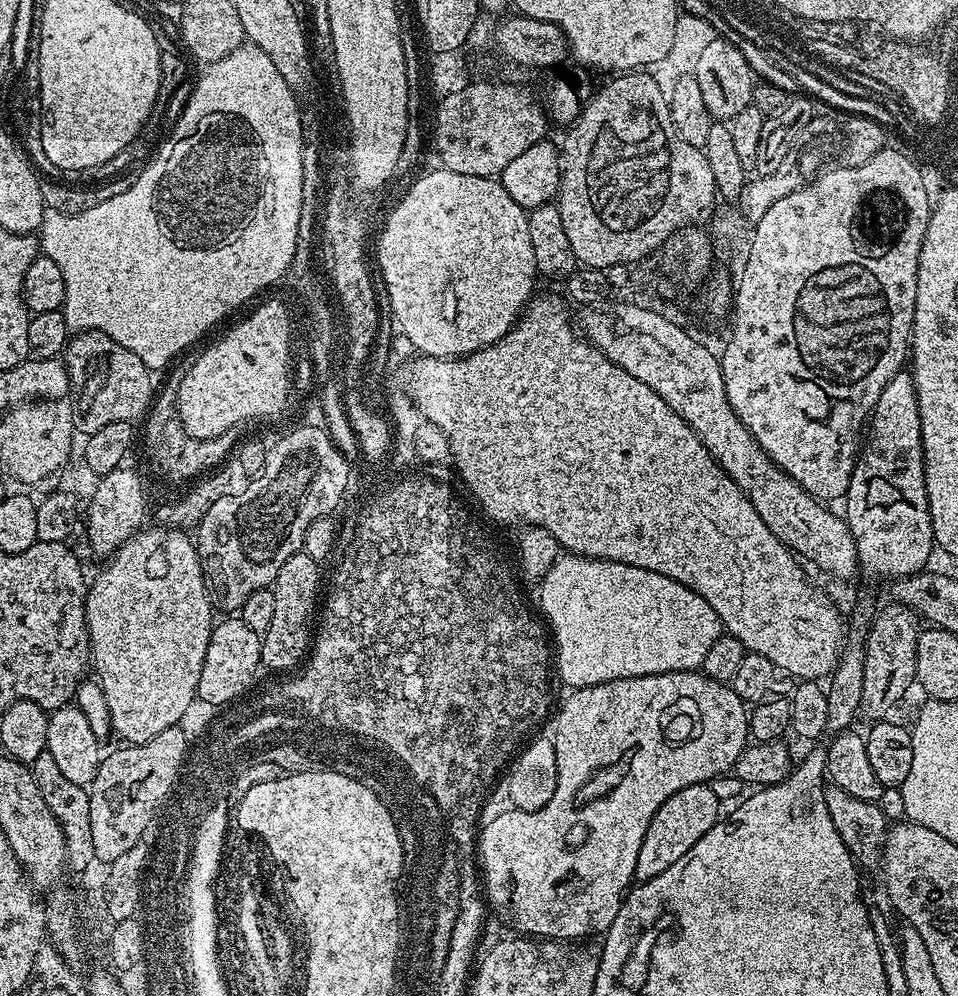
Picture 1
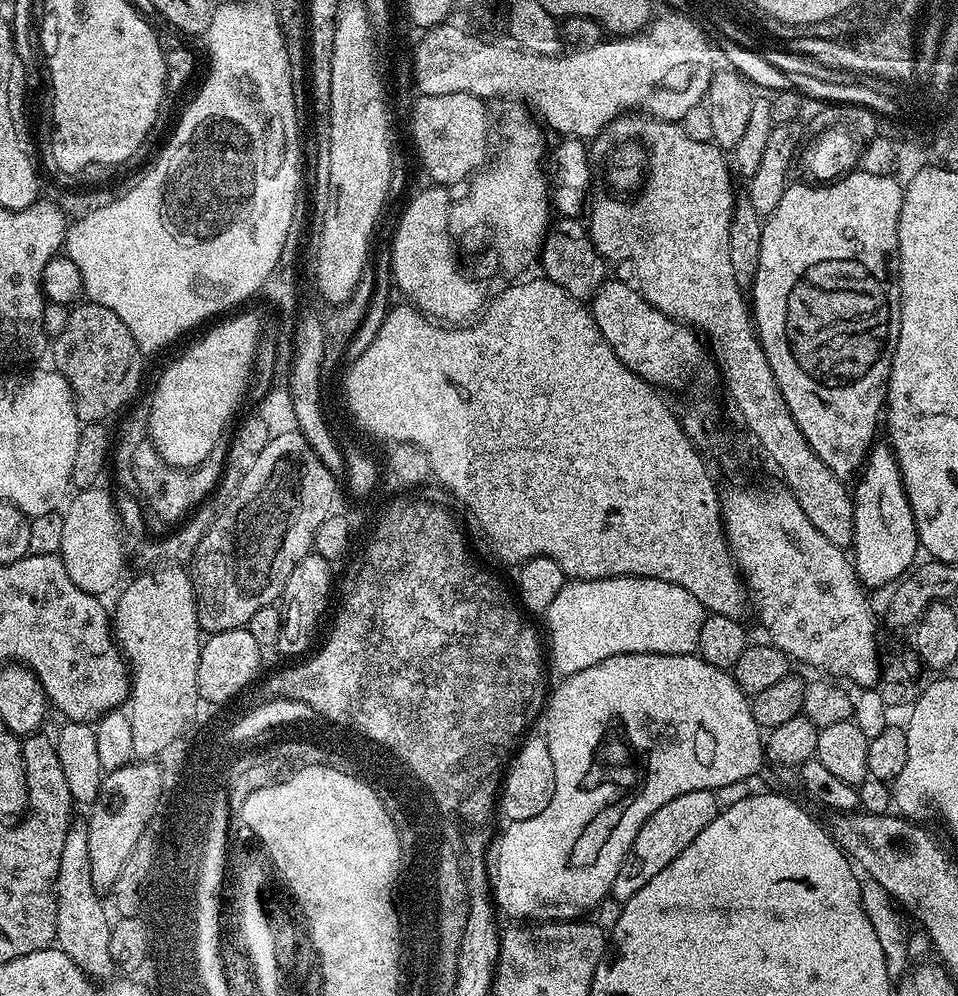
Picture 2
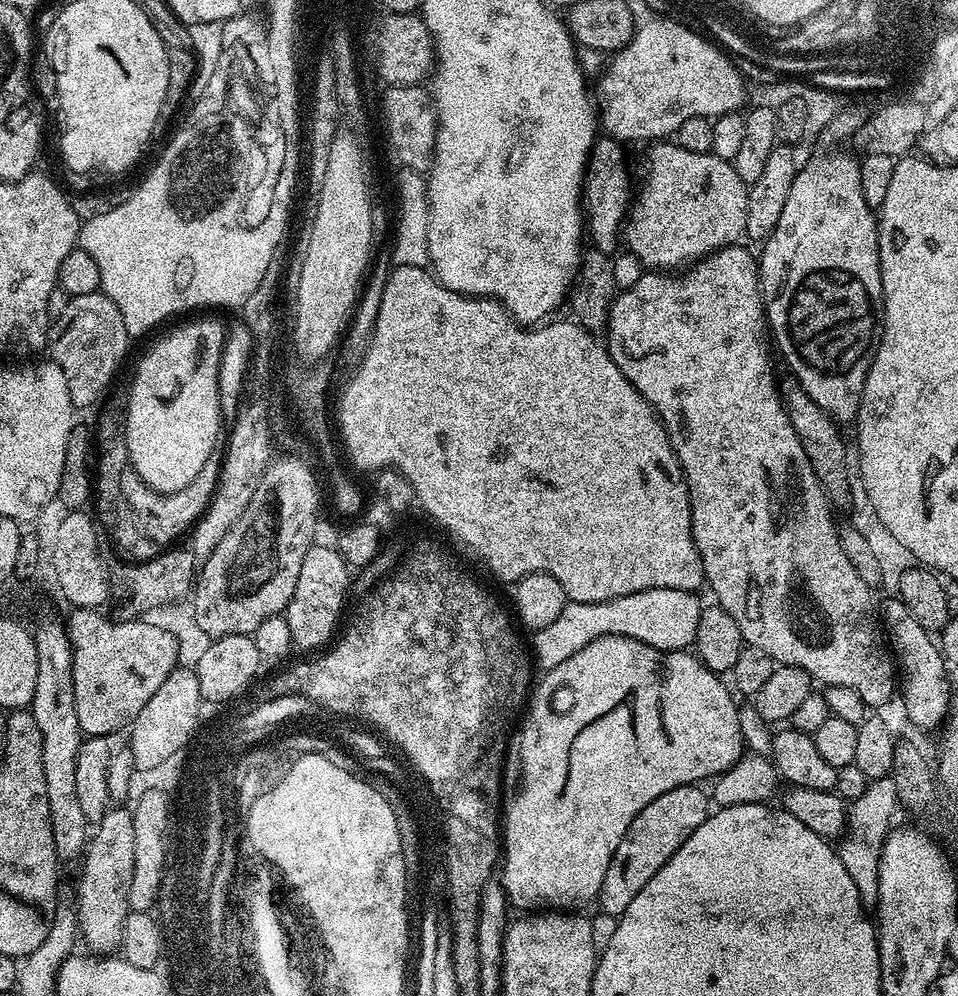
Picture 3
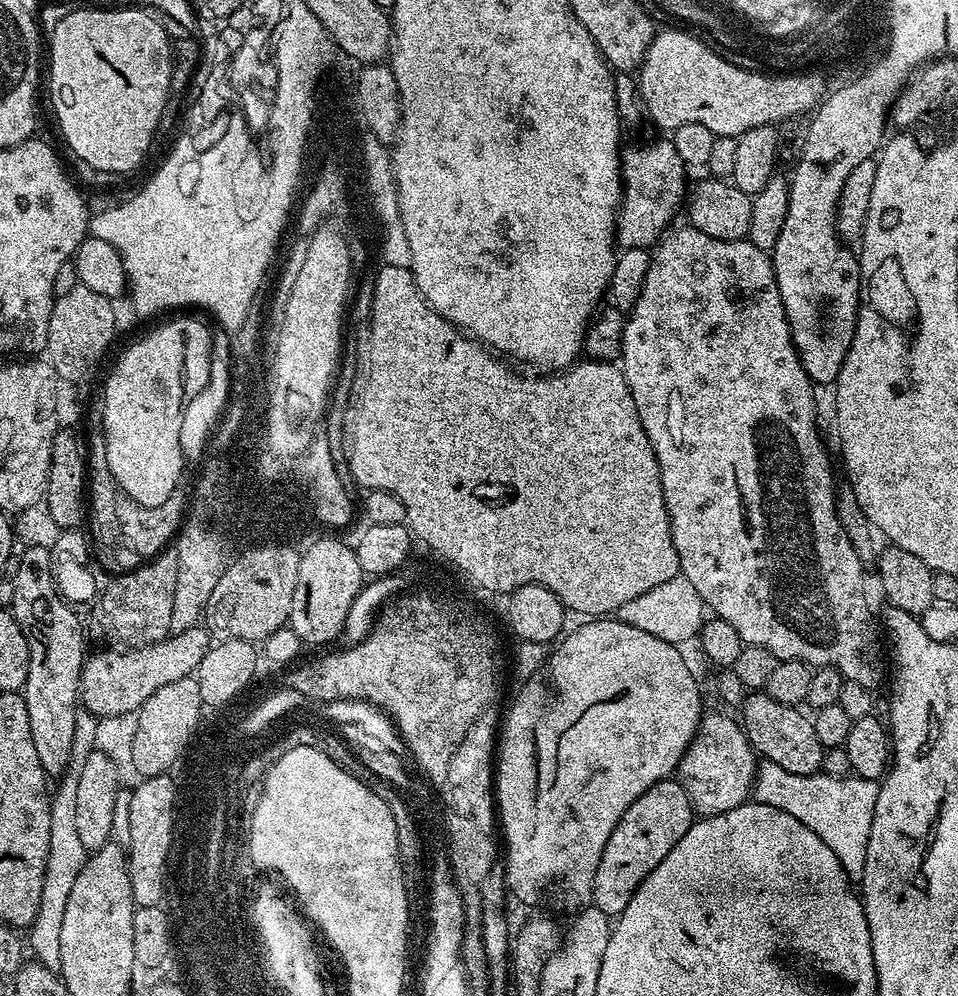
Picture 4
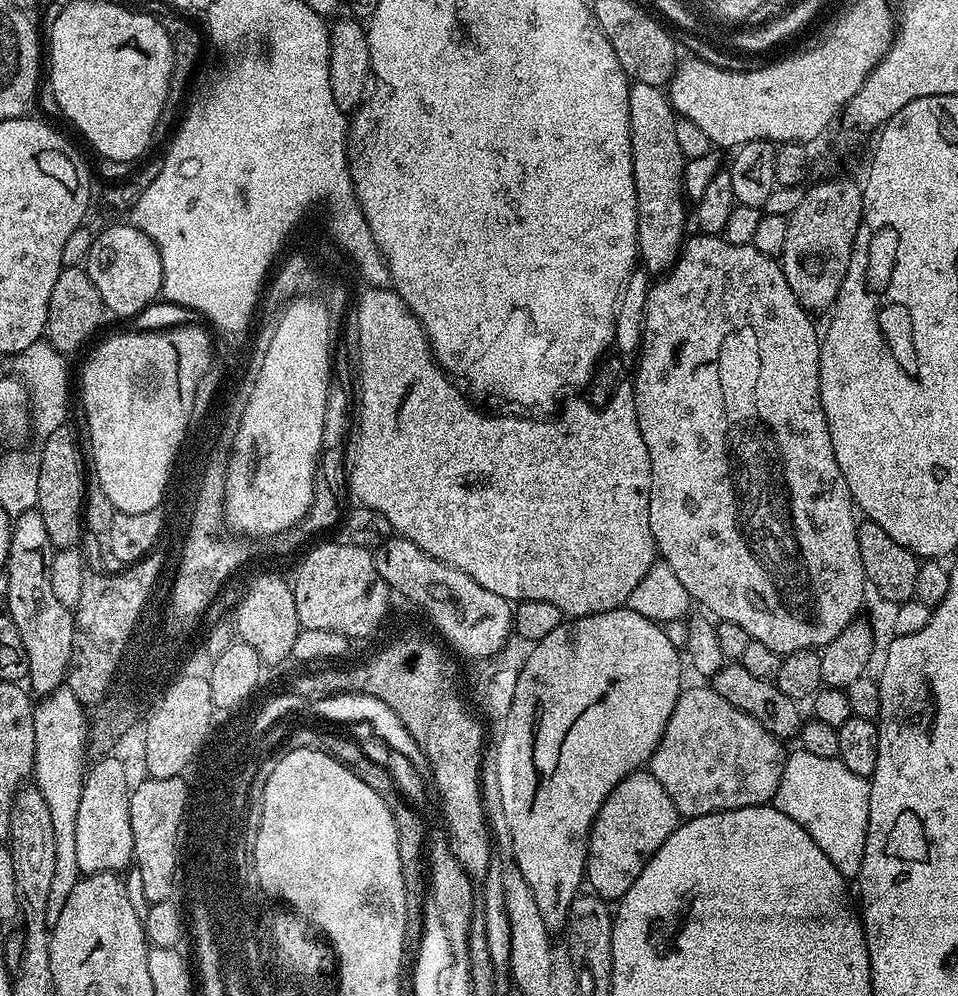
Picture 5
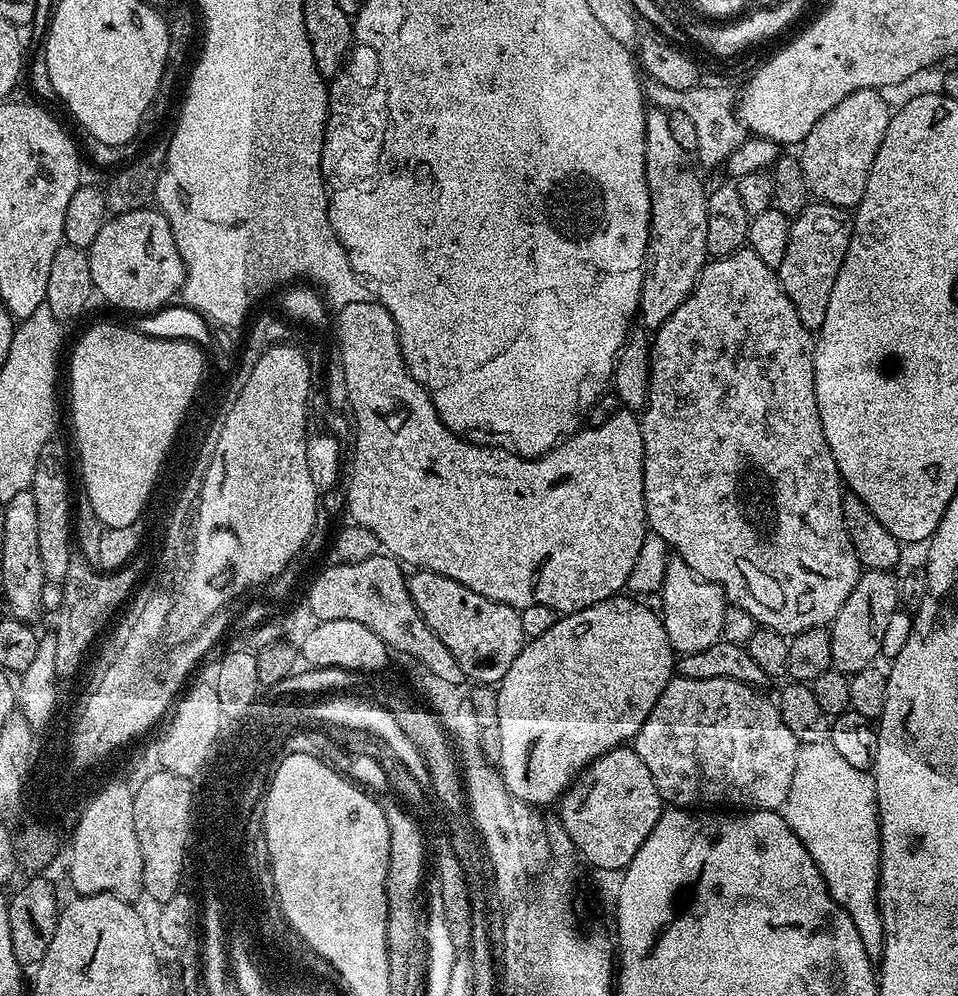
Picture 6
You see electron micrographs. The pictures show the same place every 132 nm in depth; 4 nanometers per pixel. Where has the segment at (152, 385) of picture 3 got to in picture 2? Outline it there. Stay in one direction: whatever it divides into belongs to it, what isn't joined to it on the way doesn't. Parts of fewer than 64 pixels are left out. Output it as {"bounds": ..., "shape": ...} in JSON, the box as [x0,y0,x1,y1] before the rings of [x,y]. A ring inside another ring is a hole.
{"bounds":[147,316,261,468],"shape":[[[232,316],[221,319],[217,328],[212,328],[197,344],[192,344],[164,373],[152,392],[152,404],[147,405],[148,433],[158,454],[175,468],[197,468],[210,450],[221,443],[224,427],[236,412],[240,399],[245,399],[256,362],[256,347],[259,344],[261,317]]]}

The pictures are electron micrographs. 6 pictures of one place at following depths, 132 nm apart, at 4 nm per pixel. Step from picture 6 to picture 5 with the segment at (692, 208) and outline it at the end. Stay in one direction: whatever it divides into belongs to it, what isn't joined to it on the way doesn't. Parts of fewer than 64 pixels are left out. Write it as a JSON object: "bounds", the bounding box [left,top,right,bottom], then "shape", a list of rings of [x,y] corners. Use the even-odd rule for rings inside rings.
{"bounds":[628,83,690,274],"shape":[[[633,83],[628,89],[630,102],[630,142],[632,143],[632,161],[634,162],[634,190],[638,198],[638,226],[636,227],[636,247],[643,267],[652,274],[663,274],[680,258],[684,246],[686,231],[684,223],[689,223],[690,216],[684,213],[686,197],[684,191],[684,165],[682,150],[678,150],[678,141],[674,126],[678,119],[668,99],[667,91],[658,86],[646,86]]]}

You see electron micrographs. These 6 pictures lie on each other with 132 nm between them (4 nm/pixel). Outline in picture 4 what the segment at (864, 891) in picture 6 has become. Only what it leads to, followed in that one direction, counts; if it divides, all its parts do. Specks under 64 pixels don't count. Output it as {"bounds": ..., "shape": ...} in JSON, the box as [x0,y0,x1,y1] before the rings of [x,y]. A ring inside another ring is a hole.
{"bounds":[752,759,879,882],"shape":[[[761,759],[752,784],[752,796],[755,803],[786,810],[786,814],[798,818],[802,826],[810,826],[810,830],[834,850],[834,858],[838,858],[848,879],[858,882],[866,870],[866,842],[874,822],[874,802],[878,802],[879,789],[877,781],[855,774],[842,778],[828,776],[822,770],[814,774],[790,774],[790,770],[782,770],[782,766]]]}

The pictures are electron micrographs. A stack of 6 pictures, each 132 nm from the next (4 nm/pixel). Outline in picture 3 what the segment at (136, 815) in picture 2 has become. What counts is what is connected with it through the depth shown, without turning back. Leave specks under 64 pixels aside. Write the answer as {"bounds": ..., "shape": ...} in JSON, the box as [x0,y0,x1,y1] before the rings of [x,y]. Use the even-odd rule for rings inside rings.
{"bounds":[76,806,134,954],"shape":[[[124,806],[109,807],[100,823],[95,825],[83,853],[84,865],[80,868],[80,904],[76,908],[76,922],[79,935],[88,943],[87,951],[92,954],[112,954],[121,947],[124,927],[129,914],[130,878],[134,878],[134,818]]]}

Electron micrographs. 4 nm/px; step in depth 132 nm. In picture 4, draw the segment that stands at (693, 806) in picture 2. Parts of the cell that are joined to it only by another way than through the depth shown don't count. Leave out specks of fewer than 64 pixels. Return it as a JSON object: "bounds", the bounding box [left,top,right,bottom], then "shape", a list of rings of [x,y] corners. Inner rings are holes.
{"bounds":[591,779,693,918],"shape":[[[679,779],[660,780],[650,786],[650,790],[622,814],[618,826],[614,826],[614,834],[610,834],[610,842],[606,842],[606,850],[602,850],[602,862],[598,862],[598,874],[594,874],[591,907],[602,910],[609,918],[620,916],[622,910],[630,906],[634,890],[638,890],[650,870],[674,850],[682,834],[690,830],[693,819],[692,803],[686,798]]]}

